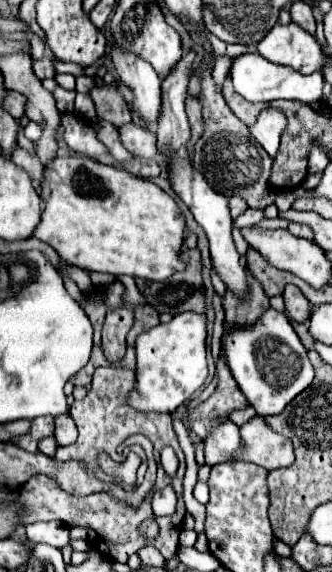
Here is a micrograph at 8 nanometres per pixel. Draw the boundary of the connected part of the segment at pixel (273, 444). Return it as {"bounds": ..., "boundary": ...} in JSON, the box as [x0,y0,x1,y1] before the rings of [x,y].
{"bounds":[234,416,294,470],"boundary":[[[254,416],[244,426],[240,426],[240,436],[242,452],[234,454],[234,460],[238,462],[252,462],[266,470],[284,468],[294,462],[292,442],[268,428],[262,416]]]}

